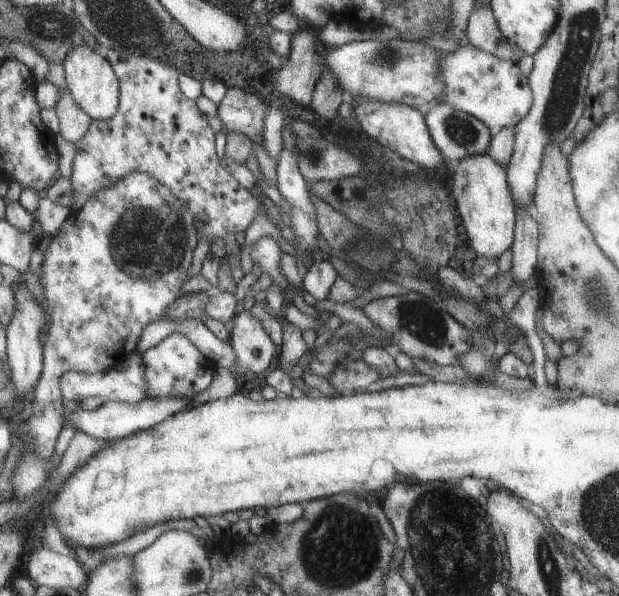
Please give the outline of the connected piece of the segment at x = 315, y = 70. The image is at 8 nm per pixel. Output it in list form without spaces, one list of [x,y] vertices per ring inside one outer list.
[[[299,29],[292,33],[290,52],[286,65],[272,76],[273,90],[283,93],[297,105],[309,108],[313,85],[319,81],[319,61],[315,53],[315,39],[309,31]]]

